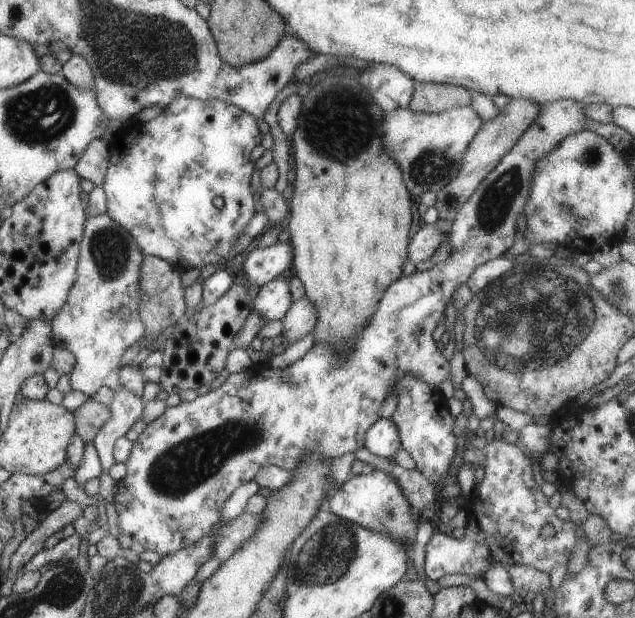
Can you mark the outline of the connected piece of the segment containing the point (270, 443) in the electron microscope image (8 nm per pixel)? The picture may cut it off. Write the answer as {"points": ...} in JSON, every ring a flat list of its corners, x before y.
{"points":[[562,99,544,103,539,107,538,115,534,117,534,121,522,131,522,135,519,135,516,143,510,147,510,151,506,151,498,160,498,163,491,168,490,173,478,183,478,187,474,189,474,193,466,199,462,207,460,207,460,211,456,214,456,217,451,221,452,225,447,234,447,240,451,242,452,251,450,251,450,255,448,255,446,261,436,263,426,270,415,270,411,274,404,275,396,281,393,281,382,294,378,305,376,305,376,311,374,311,372,317,366,321,366,325,354,335,354,339,350,339,350,341,346,343,346,349,336,349,336,347,332,347,332,345,326,343,326,341,316,341,300,359,288,363,284,369,274,369,270,365,267,365,266,367,256,367,256,369,246,369,238,373,228,374,228,377,218,385,215,385,211,391,208,391,204,395,196,396,195,399,191,401,181,401,175,406,167,407,162,412,162,415,159,415,154,421,148,423,132,443,130,453,124,461,126,473,124,477,117,482,116,493,112,500,112,505,114,505,117,515,117,541,120,550,129,549,132,553,139,554,149,549,150,551,154,551,154,553,158,553,159,556,164,557,165,555,170,555,175,551,180,551,180,549,192,545,194,541,198,541,200,537,204,537,206,533,210,532,213,528,212,526,220,521,220,510,224,507,224,502,228,499,232,490,247,481,254,480,254,475,260,467,274,465,283,470,294,469,294,467,298,467,300,459,302,459,308,451,318,453,322,459,331,459,344,455,344,453,352,453,364,445,366,429,368,429,374,421,380,419,379,408,384,402,384,399,388,397,390,387,392,387,400,377,404,377,404,375,414,375,416,379,420,379,420,381,424,381,424,383,430,385,438,385,444,381,444,379,450,378,449,369,451,367,451,361,447,361,434,346,432,331,434,331,438,323,442,323,442,319,444,319,444,309,448,301,451,301,455,288,462,283,467,283,467,279,472,275,475,267,486,263,489,259,502,256,502,253,512,246,512,243,514,243,514,233,516,233,516,217,518,213,522,213,526,199,528,199,528,187,530,187,530,177,532,177,534,165,536,165,538,159,542,159,546,153,554,151,554,147,559,147,562,139,566,139,568,135,574,135,574,133,580,133,580,131,586,130,586,116,584,115,583,106,584,103,582,102]]}

